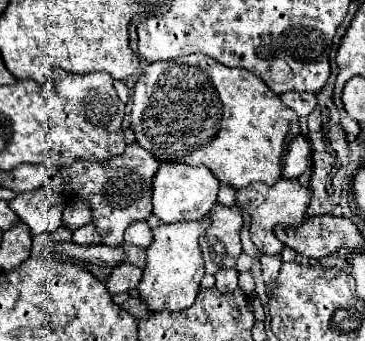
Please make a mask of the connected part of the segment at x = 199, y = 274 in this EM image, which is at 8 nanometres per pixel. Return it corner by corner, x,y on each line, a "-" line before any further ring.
205,216
195,222
177,222
177,224
161,224
153,228
153,242
145,250
147,252
147,266
143,270
143,280
137,286
141,298
153,312
177,312
181,308
189,308
197,292
201,288
201,278
205,276
203,256
199,248
199,238
211,226
211,216

